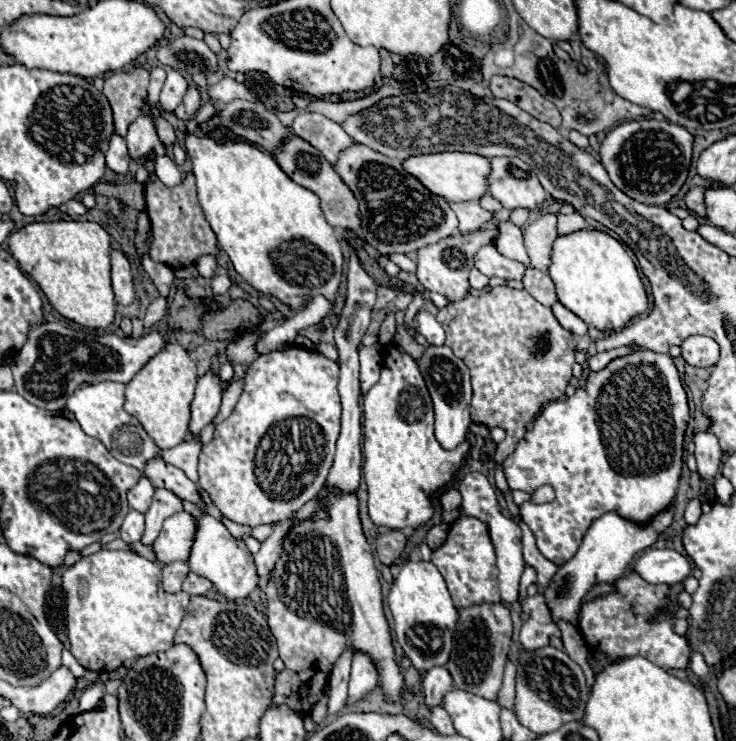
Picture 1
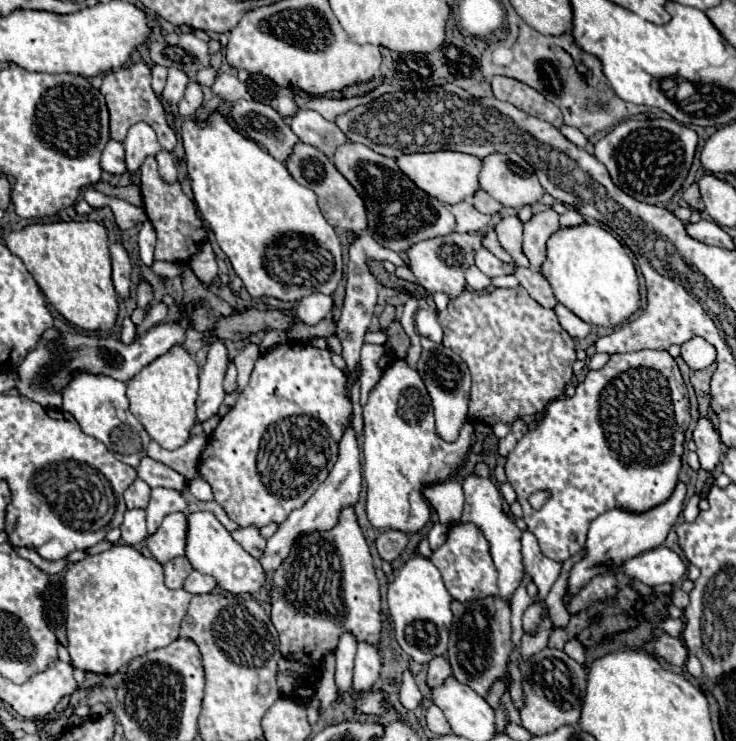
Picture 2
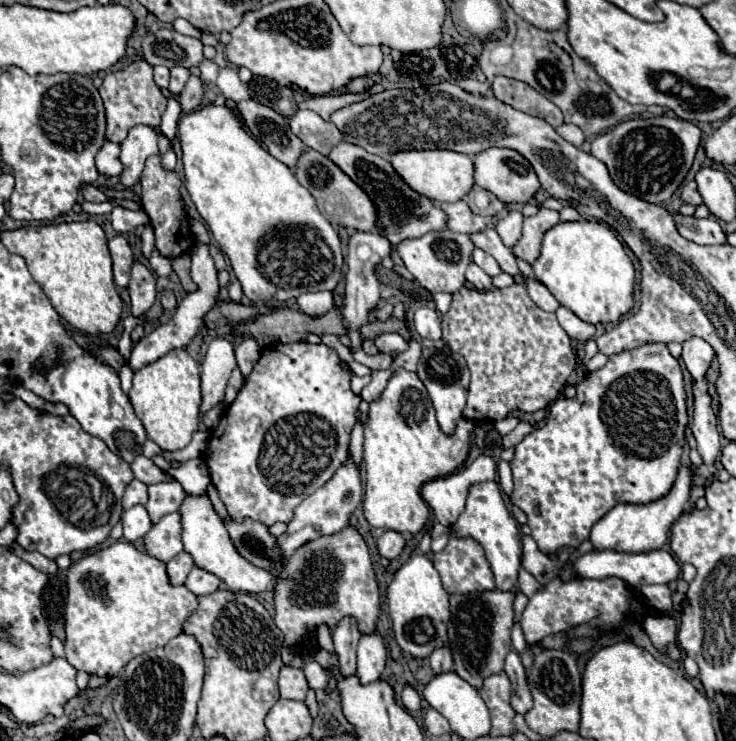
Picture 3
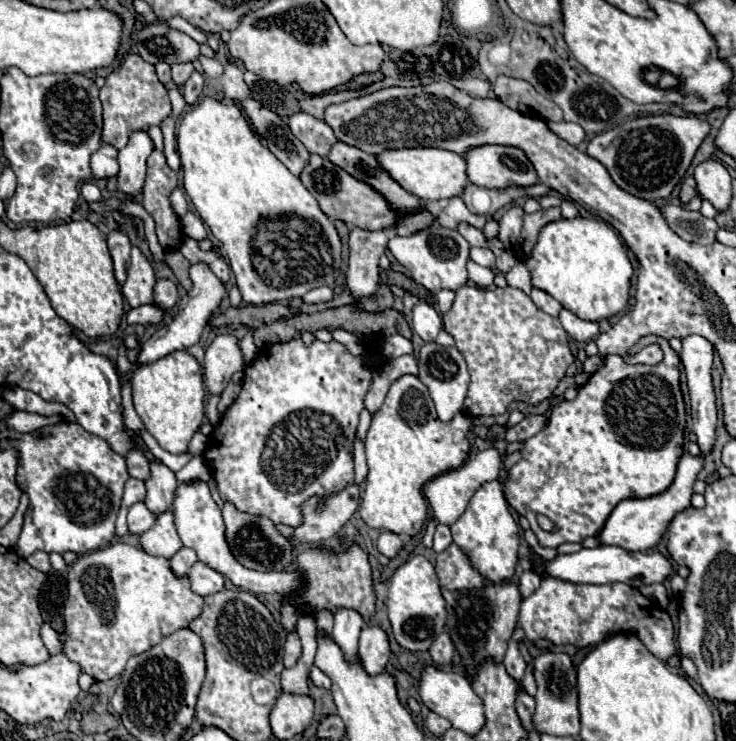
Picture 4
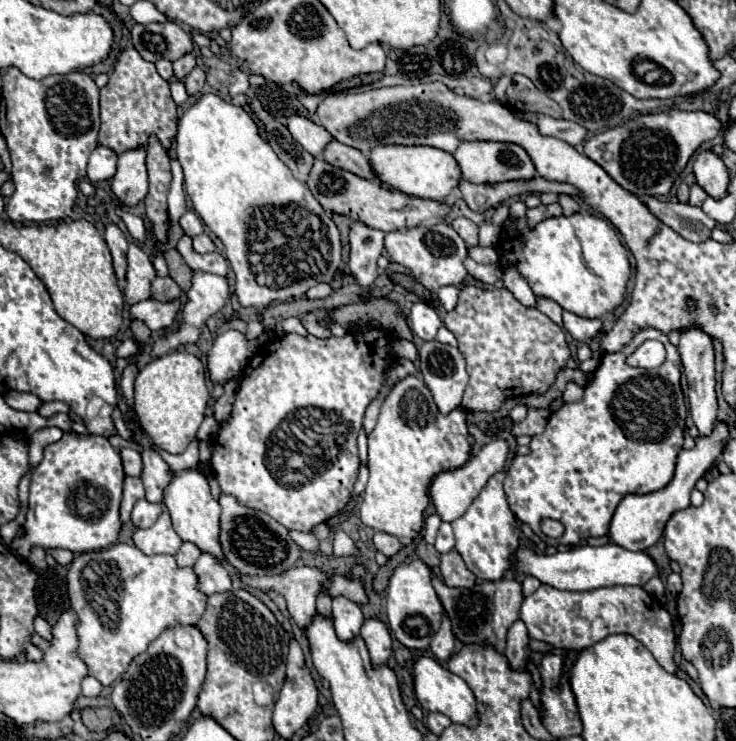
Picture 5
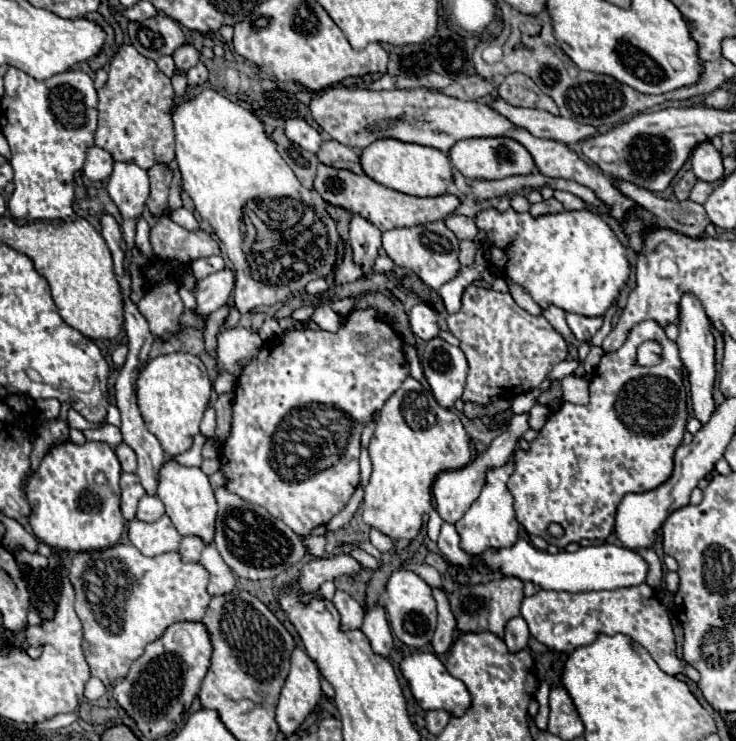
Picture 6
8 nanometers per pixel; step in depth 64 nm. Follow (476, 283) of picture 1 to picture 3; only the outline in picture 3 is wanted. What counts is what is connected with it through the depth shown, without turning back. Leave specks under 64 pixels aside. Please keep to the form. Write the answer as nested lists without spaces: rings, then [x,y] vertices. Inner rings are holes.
[[[474,262],[468,266],[466,270],[466,280],[476,288],[476,290],[488,290],[492,286],[492,278],[482,270],[478,268]]]

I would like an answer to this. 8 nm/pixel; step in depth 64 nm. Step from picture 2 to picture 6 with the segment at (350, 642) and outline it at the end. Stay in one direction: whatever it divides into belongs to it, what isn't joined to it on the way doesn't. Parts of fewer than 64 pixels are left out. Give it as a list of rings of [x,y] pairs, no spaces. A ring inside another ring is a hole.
[[[336,590],[334,598],[332,598],[336,610],[340,612],[342,618],[342,628],[360,628],[362,618],[364,618],[364,608],[344,590]]]

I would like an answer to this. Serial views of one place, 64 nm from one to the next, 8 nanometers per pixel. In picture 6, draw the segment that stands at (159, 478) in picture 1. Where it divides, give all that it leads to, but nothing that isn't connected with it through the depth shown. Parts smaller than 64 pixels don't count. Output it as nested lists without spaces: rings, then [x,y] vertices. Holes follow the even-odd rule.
[[[126,442],[118,444],[114,448],[114,452],[116,452],[116,456],[118,456],[124,472],[134,472],[136,470],[136,454],[134,454],[134,450]]]

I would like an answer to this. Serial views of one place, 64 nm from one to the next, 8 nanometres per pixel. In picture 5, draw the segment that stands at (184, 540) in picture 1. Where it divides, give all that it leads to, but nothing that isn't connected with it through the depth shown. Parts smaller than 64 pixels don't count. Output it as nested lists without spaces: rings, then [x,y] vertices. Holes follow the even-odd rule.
[[[164,510],[162,516],[156,520],[154,526],[150,528],[134,528],[132,534],[134,544],[144,552],[144,554],[176,554],[176,550],[182,544],[182,538],[174,532],[170,514]]]

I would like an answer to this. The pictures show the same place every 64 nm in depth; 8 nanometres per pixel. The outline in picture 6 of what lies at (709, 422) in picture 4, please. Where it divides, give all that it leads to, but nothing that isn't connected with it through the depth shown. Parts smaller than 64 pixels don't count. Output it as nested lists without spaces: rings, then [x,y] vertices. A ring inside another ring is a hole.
[[[686,292],[682,294],[680,298],[680,304],[678,304],[678,328],[680,328],[680,334],[678,334],[678,348],[680,348],[680,358],[688,370],[688,378],[690,378],[690,388],[692,388],[692,404],[694,404],[694,414],[696,418],[704,424],[708,422],[712,410],[716,408],[714,398],[712,398],[712,388],[714,388],[716,380],[715,369],[715,340],[712,336],[712,326],[710,326],[710,320],[702,308],[702,302]]]

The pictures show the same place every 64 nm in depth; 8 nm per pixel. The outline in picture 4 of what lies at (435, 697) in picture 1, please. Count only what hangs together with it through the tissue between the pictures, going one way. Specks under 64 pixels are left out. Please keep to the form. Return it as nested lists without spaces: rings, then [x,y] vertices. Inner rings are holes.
[[[446,632],[436,636],[434,644],[430,646],[430,656],[432,656],[436,666],[452,664],[452,660],[454,660],[454,644],[452,644],[452,640],[450,640],[450,636]]]

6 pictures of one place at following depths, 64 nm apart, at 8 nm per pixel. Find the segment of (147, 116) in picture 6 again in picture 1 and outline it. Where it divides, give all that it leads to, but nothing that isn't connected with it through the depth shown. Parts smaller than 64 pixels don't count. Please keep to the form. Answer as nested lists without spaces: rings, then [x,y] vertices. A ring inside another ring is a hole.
[[[134,66],[130,72],[114,72],[112,76],[108,76],[104,80],[104,96],[108,98],[110,106],[112,106],[112,114],[114,114],[114,134],[118,136],[126,136],[128,126],[142,114],[144,106],[148,106],[146,100],[146,92],[148,92],[148,80],[150,80],[150,72],[142,66]],[[156,106],[150,108],[150,116],[154,120],[154,126],[156,126],[156,132],[158,132],[158,138],[164,146],[172,146],[176,142],[176,133],[171,124],[168,124],[168,120],[164,120],[164,116],[160,114],[160,110]]]

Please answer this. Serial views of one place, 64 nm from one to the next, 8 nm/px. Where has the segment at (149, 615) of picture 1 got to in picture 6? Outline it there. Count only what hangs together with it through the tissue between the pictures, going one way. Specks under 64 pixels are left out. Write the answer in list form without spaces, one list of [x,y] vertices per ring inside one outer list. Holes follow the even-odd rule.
[[[114,544],[106,550],[80,552],[72,558],[68,576],[76,590],[76,614],[84,628],[82,650],[92,676],[100,678],[104,686],[112,686],[116,678],[124,678],[130,670],[130,664],[142,656],[146,644],[158,640],[170,624],[182,620],[202,620],[212,598],[206,592],[210,574],[206,568],[202,568],[200,562],[182,562],[178,552],[148,558],[132,544]]]

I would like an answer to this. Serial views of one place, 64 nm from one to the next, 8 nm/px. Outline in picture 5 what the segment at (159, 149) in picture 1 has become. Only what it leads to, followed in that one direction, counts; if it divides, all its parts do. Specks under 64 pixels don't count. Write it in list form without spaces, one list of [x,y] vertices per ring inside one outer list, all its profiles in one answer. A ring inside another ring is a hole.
[[[138,148],[138,150],[128,150],[124,154],[118,156],[118,170],[112,178],[112,192],[116,194],[116,198],[120,200],[120,204],[124,206],[138,206],[148,192],[148,176],[146,176],[146,150]]]

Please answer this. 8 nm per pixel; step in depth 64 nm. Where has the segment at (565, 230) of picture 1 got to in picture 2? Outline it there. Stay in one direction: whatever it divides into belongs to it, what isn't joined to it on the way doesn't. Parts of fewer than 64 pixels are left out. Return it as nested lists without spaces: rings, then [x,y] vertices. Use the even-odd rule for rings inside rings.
[[[566,210],[562,216],[560,216],[560,226],[578,226],[578,224],[584,224],[584,218],[574,210]]]

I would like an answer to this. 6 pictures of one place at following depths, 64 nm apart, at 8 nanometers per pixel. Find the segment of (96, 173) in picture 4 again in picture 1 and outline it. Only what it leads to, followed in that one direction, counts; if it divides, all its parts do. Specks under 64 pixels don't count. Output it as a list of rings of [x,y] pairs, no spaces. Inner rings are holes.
[[[112,136],[110,148],[106,152],[106,166],[116,174],[126,174],[128,164],[130,164],[130,156],[128,156],[128,148],[126,148],[124,138]]]

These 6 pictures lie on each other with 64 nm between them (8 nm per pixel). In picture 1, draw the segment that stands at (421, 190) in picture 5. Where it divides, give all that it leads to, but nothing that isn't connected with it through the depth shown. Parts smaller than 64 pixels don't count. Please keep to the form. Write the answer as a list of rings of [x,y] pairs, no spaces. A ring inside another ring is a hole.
[[[440,152],[440,154],[426,154],[426,156],[410,156],[402,162],[406,172],[418,178],[424,188],[442,196],[448,202],[464,202],[464,200],[478,200],[486,194],[484,178],[490,172],[490,162],[484,156],[468,154],[468,152]]]

